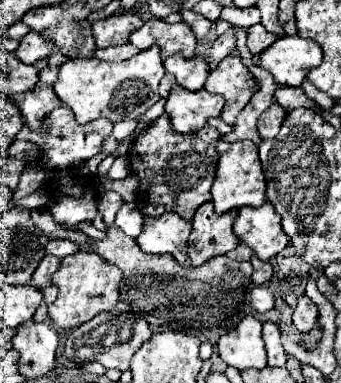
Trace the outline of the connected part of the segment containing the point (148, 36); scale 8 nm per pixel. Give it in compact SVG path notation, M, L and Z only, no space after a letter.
M159 18L147 20L139 30L135 30L129 36L129 42L133 46L137 46L139 50L145 50L145 48L157 44L161 48L161 60L165 60L167 56L173 56L173 54L193 58L195 44L197 44L191 28L185 22L167 24Z

